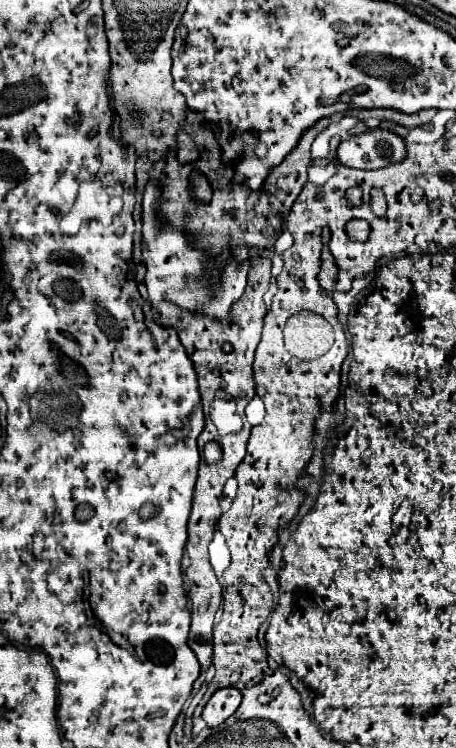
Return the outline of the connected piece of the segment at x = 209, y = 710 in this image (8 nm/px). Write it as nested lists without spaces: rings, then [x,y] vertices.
[[[236,687],[218,689],[206,703],[202,711],[202,719],[208,723],[208,727],[218,727],[238,709],[240,701],[242,701],[242,693]]]

